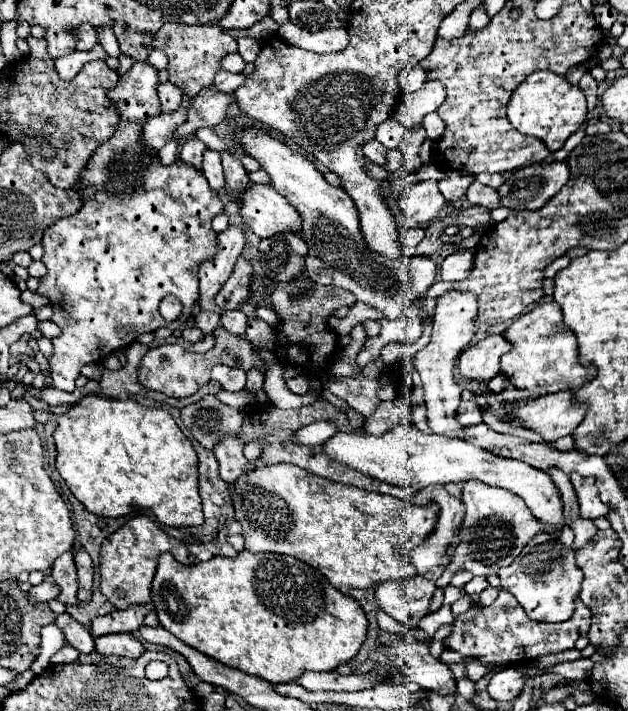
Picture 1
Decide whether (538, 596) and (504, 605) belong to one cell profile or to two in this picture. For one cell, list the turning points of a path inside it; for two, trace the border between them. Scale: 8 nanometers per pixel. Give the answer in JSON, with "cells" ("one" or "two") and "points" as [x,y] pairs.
{"cells":"two","points":[[500,588],[514,595],[515,600],[518,600],[518,603],[531,620],[548,623],[570,620],[572,613],[574,613],[575,600],[578,597]]}

